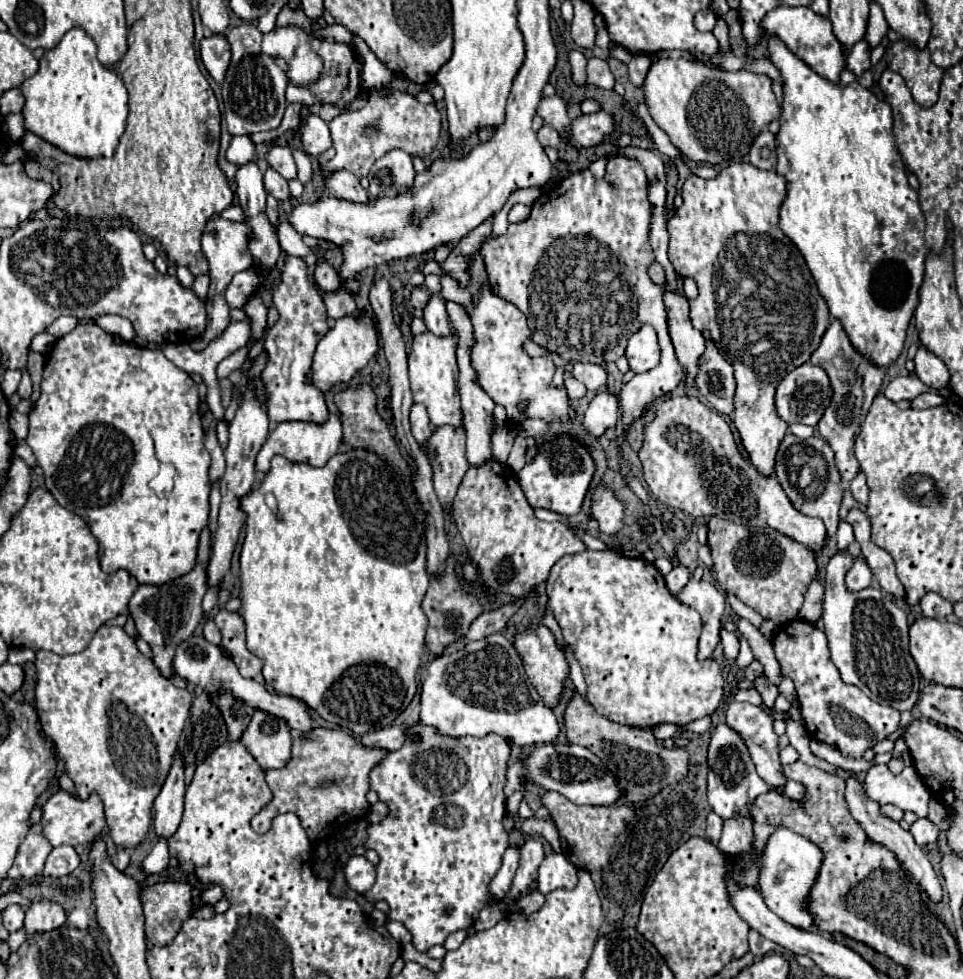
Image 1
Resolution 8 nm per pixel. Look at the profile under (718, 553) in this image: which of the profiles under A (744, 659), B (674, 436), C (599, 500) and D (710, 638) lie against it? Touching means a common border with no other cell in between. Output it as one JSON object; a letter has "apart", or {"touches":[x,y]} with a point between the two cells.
{"A":"apart","B":{"touches":[764,526]},"C":"apart","D":{"touches":[717,585]}}

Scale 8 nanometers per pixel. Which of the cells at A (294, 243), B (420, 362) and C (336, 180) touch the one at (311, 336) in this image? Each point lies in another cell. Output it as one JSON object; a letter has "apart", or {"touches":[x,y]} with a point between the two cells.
{"A":{"touches":[304,264]},"B":"apart","C":"apart"}

